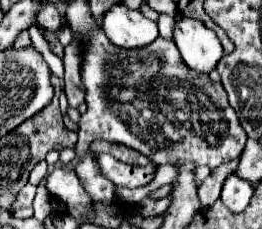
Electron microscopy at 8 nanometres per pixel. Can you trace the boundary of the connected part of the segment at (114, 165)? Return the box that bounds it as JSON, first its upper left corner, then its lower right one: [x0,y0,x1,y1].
[96,153,156,187]

